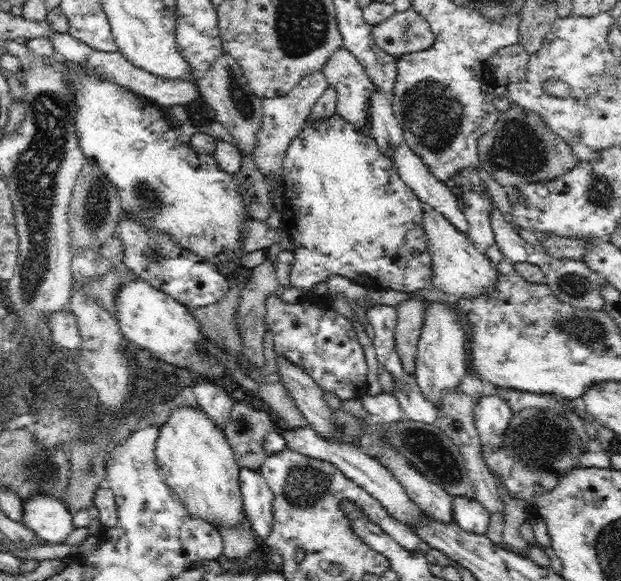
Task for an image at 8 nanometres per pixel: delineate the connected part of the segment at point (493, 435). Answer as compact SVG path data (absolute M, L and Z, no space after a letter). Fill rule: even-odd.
M496 393L479 397L474 403L474 421L482 445L501 447L512 415L510 405Z

